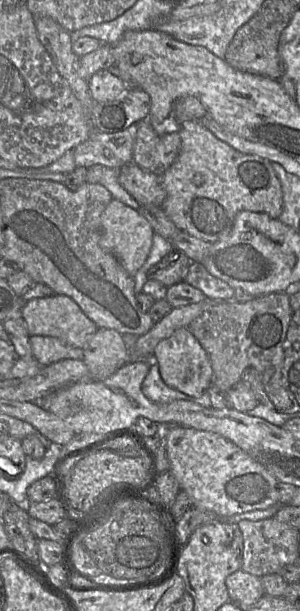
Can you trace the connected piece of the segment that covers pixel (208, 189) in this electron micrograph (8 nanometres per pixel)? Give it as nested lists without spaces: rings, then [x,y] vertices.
[[[198,120],[180,122],[178,133],[180,152],[161,175],[166,190],[161,208],[179,230],[214,243],[228,236],[236,215],[241,211],[280,217],[284,206],[283,191],[271,161],[234,149]]]

